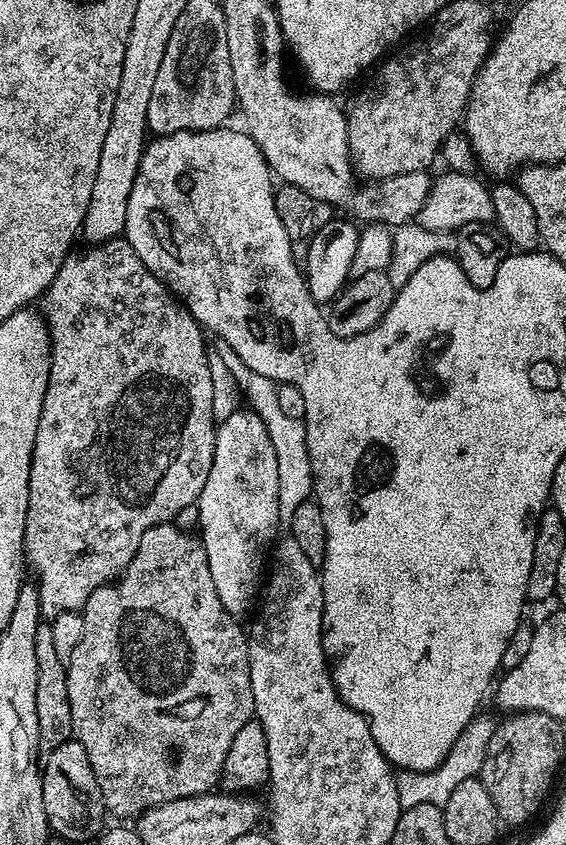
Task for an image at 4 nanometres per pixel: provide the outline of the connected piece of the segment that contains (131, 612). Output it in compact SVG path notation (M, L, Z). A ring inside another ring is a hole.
M175 523L155 524L146 534L142 534L142 542L138 542L138 550L130 562L130 566L115 582L103 584L84 603L82 615L82 642L78 642L74 654L66 662L66 690L70 698L70 718L72 734L86 750L86 758L90 758L90 770L94 770L94 778L98 778L98 790L102 790L104 806L109 817L132 816L138 818L148 808L156 808L174 799L172 784L204 784L211 776L219 777L224 770L226 754L237 736L238 730L253 719L254 690L250 686L250 662L248 661L248 637L245 629L240 629L241 621L232 616L222 606L222 598L218 598L218 590L214 590L214 578L210 578L210 562L203 543L195 535L175 528Z

